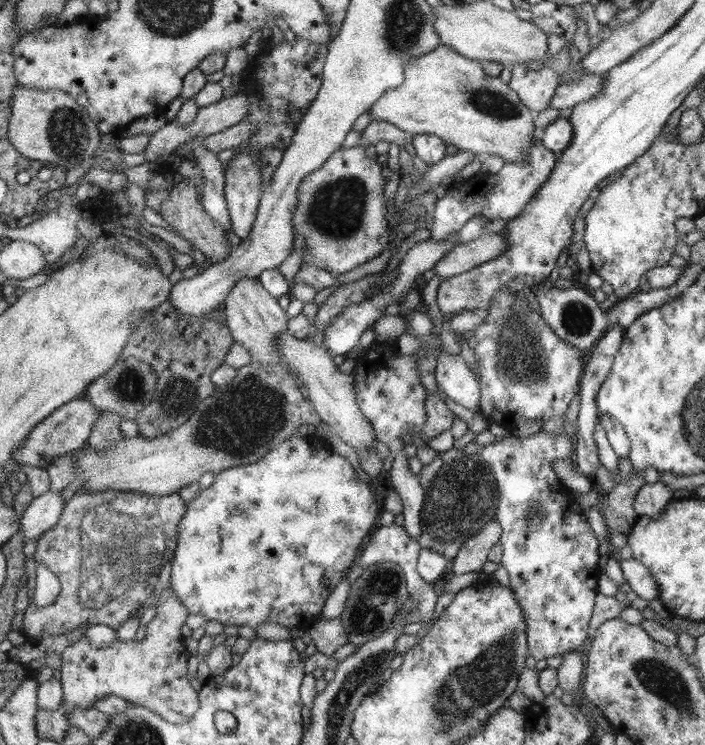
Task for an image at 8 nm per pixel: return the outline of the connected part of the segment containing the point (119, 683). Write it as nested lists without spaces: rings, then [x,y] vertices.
[[[168,584],[154,604],[157,613],[146,625],[142,641],[120,641],[118,637],[107,647],[96,648],[84,636],[61,654],[60,681],[67,711],[76,707],[89,709],[108,695],[147,708],[174,724],[190,722],[199,707],[199,692],[188,679],[187,661],[192,655],[184,644],[180,629],[188,618],[189,610]]]

